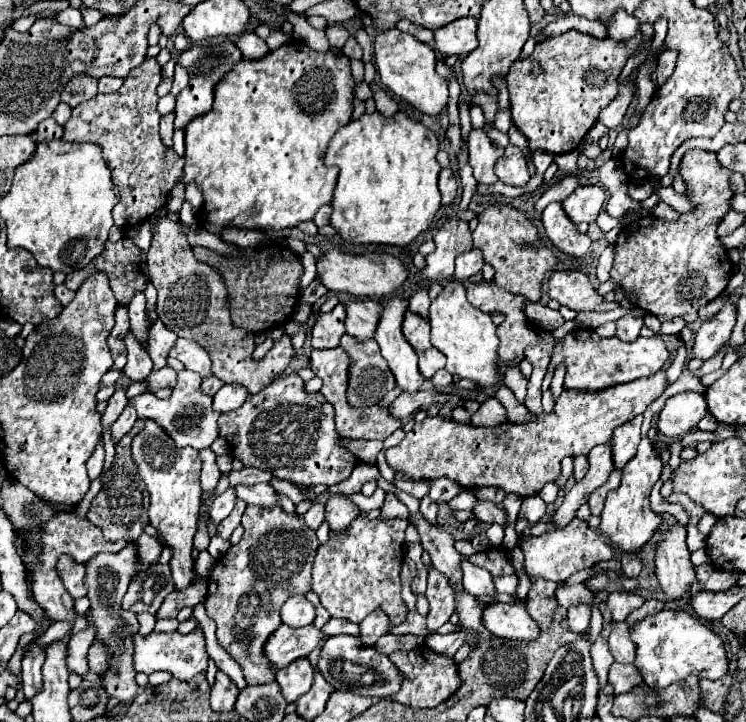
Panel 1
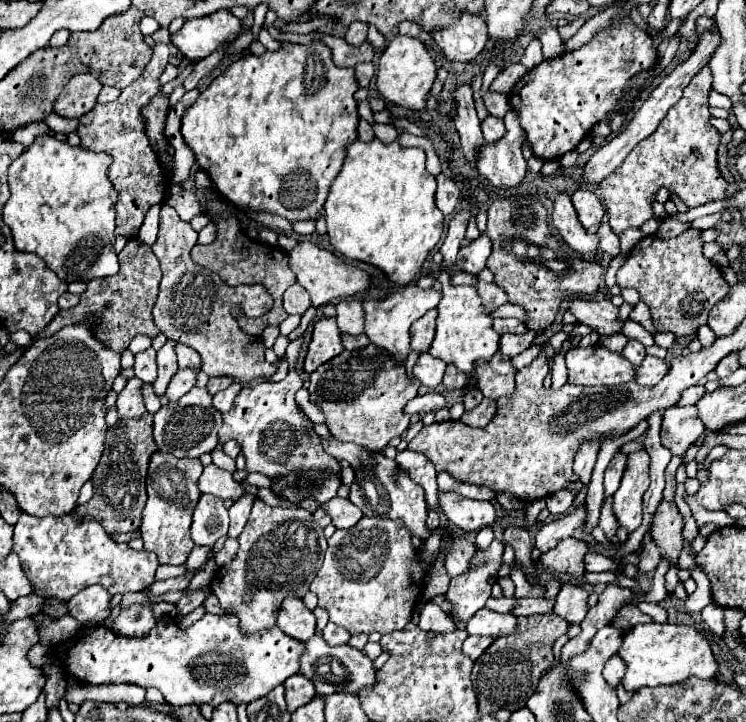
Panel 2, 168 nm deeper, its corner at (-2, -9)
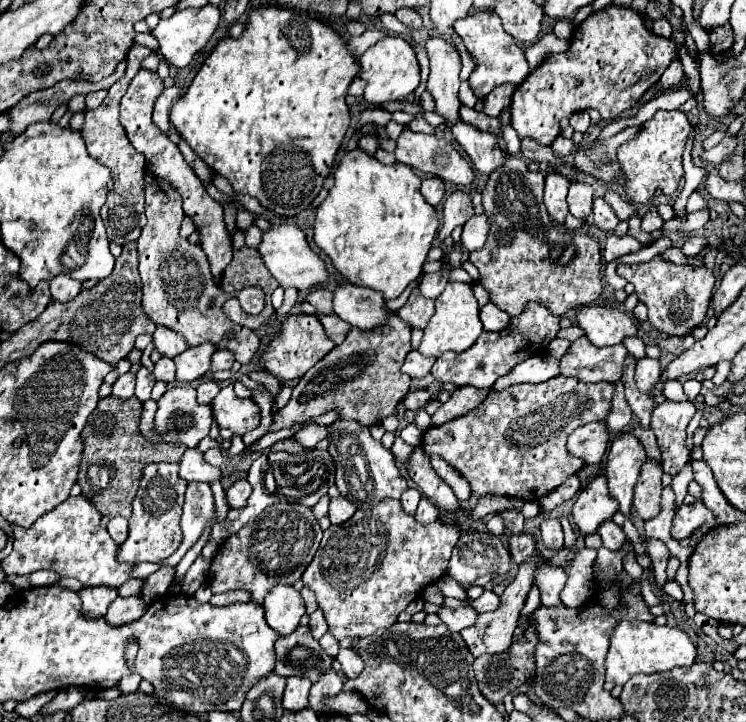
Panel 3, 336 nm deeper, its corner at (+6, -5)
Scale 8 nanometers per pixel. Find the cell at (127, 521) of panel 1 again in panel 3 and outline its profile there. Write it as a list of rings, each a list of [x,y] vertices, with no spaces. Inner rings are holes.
[[[106,397],[100,399],[98,409],[94,409],[94,413],[90,415],[86,433],[84,433],[84,455],[82,455],[82,465],[80,465],[80,473],[78,473],[78,485],[82,487],[82,495],[94,503],[94,507],[100,511],[102,517],[130,517],[132,513],[132,499],[136,495],[138,489],[138,481],[142,477],[142,465],[146,463],[154,463],[154,461],[170,461],[170,463],[180,463],[182,453],[186,449],[182,449],[182,445],[156,445],[146,441],[146,437],[140,433],[140,413],[142,413],[142,403],[138,397],[132,397],[130,401],[118,401],[114,397]]]

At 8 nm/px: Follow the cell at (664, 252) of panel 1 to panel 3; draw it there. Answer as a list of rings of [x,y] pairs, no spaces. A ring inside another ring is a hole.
[[[656,255],[648,263],[618,265],[616,273],[636,287],[638,299],[648,307],[648,321],[652,323],[654,329],[658,329],[662,333],[682,337],[692,327],[700,325],[708,313],[716,279],[714,279],[712,271],[708,271],[704,267],[676,265],[676,263],[666,261],[664,257]]]

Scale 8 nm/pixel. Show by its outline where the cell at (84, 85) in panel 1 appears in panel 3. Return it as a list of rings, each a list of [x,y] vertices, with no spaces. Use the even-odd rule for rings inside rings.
[[[126,60],[116,67],[112,75],[98,83],[66,79],[66,81],[60,81],[60,83],[52,85],[50,89],[30,93],[14,109],[10,109],[10,119],[12,119],[10,131],[14,135],[20,135],[28,125],[32,125],[36,121],[50,121],[52,113],[60,105],[66,105],[74,95],[86,95],[90,91],[102,89],[108,90],[116,81],[123,77],[125,70]]]

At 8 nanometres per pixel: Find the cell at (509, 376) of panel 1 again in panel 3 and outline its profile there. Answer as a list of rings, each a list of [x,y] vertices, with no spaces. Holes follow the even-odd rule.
[[[530,303],[522,315],[510,319],[508,329],[498,333],[484,331],[482,337],[478,337],[478,341],[474,343],[474,349],[466,349],[466,353],[444,353],[442,357],[438,357],[432,367],[432,375],[436,381],[442,381],[442,383],[450,381],[456,387],[472,385],[478,389],[492,389],[496,379],[506,375],[516,363],[528,359],[530,355],[540,355],[546,351],[548,343],[560,331],[558,321],[560,317],[554,317],[552,313],[548,313],[544,305]],[[532,345],[534,345],[534,353],[532,353]]]

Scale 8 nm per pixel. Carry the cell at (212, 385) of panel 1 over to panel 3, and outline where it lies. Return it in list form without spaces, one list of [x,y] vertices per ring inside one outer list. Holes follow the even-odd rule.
[[[216,351],[212,355],[212,363],[210,363],[210,371],[222,371],[222,369],[230,369],[234,363],[234,355],[230,351]]]

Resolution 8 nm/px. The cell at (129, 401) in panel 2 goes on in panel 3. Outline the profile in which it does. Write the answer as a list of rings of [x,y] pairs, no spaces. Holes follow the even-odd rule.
[[[124,373],[118,377],[118,381],[112,385],[112,395],[116,399],[132,399],[134,397],[134,373]]]

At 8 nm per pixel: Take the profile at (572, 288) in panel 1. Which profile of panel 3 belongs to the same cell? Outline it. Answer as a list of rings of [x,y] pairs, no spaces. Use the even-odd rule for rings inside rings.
[[[584,305],[578,309],[578,325],[586,331],[590,343],[598,347],[616,345],[628,335],[636,335],[636,323],[628,313],[606,305]]]

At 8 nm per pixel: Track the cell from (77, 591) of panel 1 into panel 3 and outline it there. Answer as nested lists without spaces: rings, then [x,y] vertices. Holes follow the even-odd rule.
[[[82,587],[78,591],[80,601],[82,601],[82,613],[88,617],[104,617],[106,609],[110,605],[110,601],[114,601],[114,597],[118,597],[118,589],[116,587]]]

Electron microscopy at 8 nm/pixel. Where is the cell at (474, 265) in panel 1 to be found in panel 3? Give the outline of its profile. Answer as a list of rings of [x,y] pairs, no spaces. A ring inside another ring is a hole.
[[[478,215],[478,217],[472,217],[470,221],[464,223],[464,231],[462,231],[462,241],[460,241],[460,247],[468,253],[472,251],[478,251],[484,247],[484,241],[486,241],[486,233],[488,233],[488,219],[486,215]]]

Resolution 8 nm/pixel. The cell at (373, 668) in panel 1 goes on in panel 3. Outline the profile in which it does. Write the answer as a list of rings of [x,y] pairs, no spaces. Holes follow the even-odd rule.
[[[300,625],[292,635],[278,639],[274,673],[282,677],[298,675],[316,683],[332,669],[332,663],[334,659],[310,635],[310,627]]]

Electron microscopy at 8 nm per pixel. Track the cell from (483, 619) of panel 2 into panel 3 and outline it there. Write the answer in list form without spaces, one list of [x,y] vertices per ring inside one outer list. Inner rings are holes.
[[[440,607],[438,617],[442,619],[442,623],[448,625],[450,631],[458,633],[470,625],[476,623],[478,619],[478,611],[474,607],[460,607],[460,609],[448,609],[448,607]]]

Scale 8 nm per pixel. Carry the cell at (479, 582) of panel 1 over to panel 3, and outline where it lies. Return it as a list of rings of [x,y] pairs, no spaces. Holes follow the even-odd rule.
[[[380,501],[368,511],[358,509],[346,523],[330,525],[324,531],[318,553],[302,575],[304,587],[308,587],[324,611],[330,633],[334,637],[364,637],[376,629],[390,627],[396,623],[400,611],[404,611],[426,585],[438,581],[446,575],[452,549],[460,537],[458,527],[434,521],[430,525],[420,525],[412,515],[406,515],[400,501]]]

